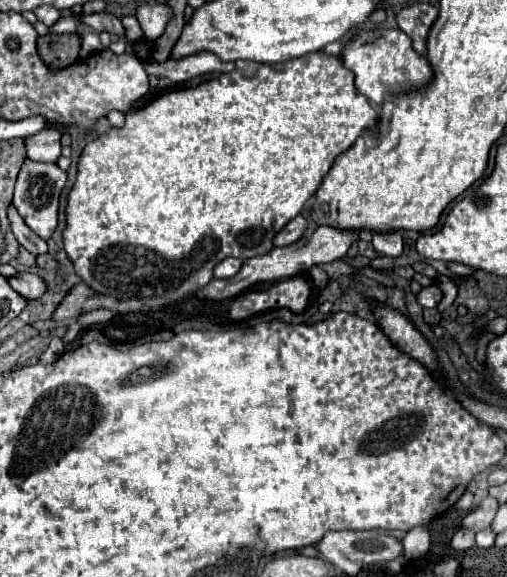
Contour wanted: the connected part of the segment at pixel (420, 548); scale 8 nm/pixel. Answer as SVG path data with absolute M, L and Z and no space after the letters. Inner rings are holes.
M417 526L413 530L407 532L407 536L403 538L403 556L407 560L417 560L423 558L427 554L431 546L431 536L429 530L425 526Z

